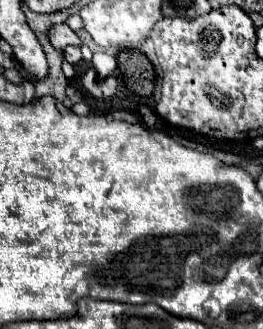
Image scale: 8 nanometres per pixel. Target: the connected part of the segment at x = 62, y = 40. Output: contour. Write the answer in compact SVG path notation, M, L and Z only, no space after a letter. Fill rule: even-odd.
M53 25L51 33L51 45L57 49L63 49L67 45L83 45L83 41L77 37L77 33L73 29L69 29L69 25Z

